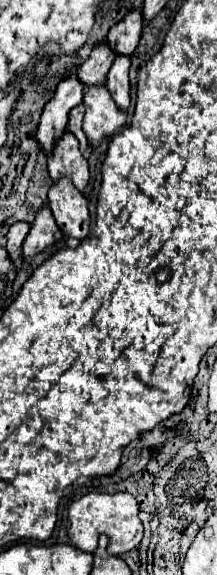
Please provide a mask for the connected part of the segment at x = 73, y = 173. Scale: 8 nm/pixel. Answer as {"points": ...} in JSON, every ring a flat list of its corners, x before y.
{"points":[[65,131,65,135,55,143,55,151,47,159,47,165,53,181,69,177,79,191,89,183,89,163,79,151,79,141,69,131]]}

